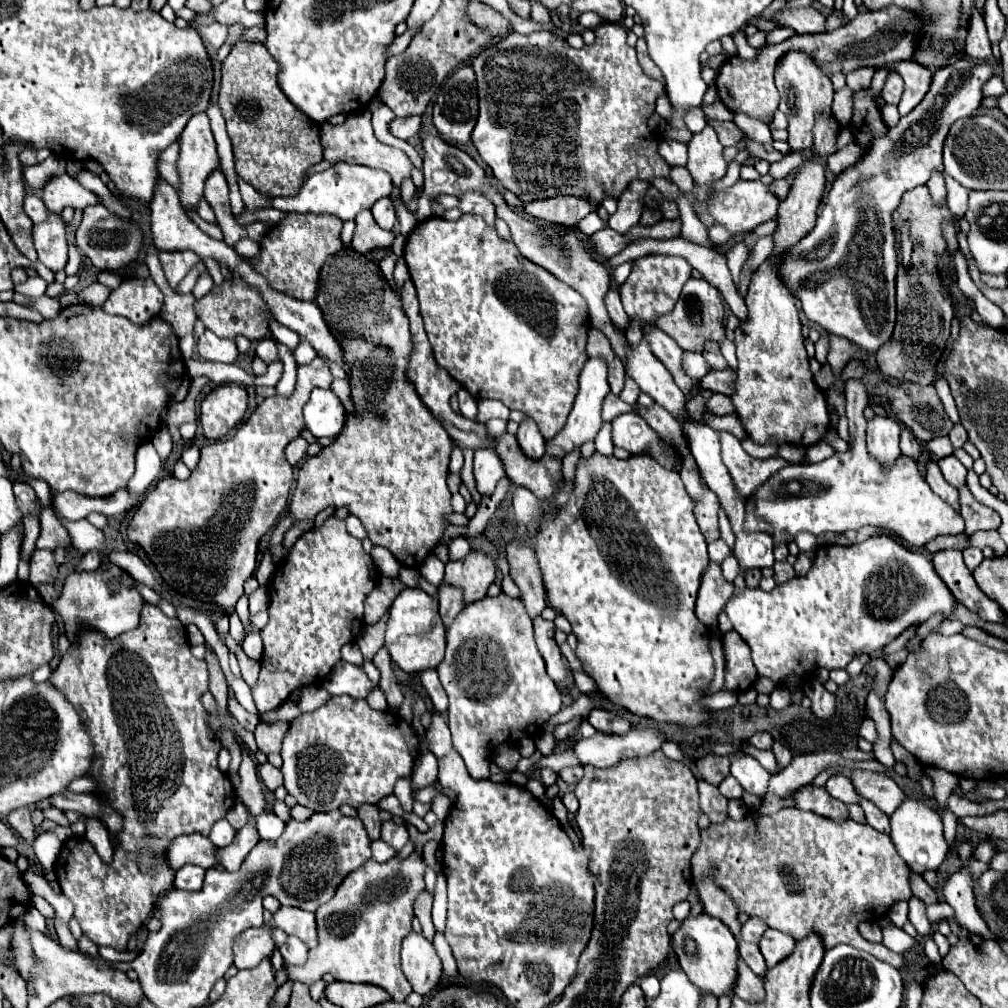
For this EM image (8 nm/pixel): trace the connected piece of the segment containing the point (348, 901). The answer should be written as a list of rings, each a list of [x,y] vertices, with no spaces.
[[[412,852],[406,860],[392,858],[382,864],[368,860],[358,870],[350,872],[338,886],[334,898],[316,910],[320,944],[318,944],[318,948],[310,950],[308,962],[304,966],[290,966],[288,968],[290,980],[300,980],[310,986],[310,984],[322,980],[322,976],[330,972],[334,980],[376,984],[376,986],[388,990],[388,994],[396,1002],[404,1002],[406,996],[412,992],[412,988],[410,988],[406,976],[402,974],[398,952],[400,952],[402,940],[412,932],[414,900],[424,890],[424,872],[426,872],[426,862],[424,862],[424,856],[418,852]]]

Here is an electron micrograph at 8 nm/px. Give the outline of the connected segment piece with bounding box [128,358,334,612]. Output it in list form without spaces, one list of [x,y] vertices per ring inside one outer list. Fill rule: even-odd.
[[[320,358],[312,360],[312,364],[308,366],[300,366],[292,396],[266,398],[250,416],[250,420],[236,430],[232,438],[218,440],[200,448],[200,462],[192,470],[188,480],[180,482],[174,476],[166,476],[152,492],[148,492],[148,496],[142,500],[130,520],[128,540],[138,544],[146,552],[162,580],[172,590],[198,602],[214,602],[226,612],[234,610],[234,604],[244,592],[244,580],[254,574],[258,544],[268,532],[268,528],[276,524],[290,496],[294,470],[284,456],[284,448],[306,428],[302,420],[302,408],[310,392],[314,388],[330,388],[332,380],[334,376],[330,374],[328,364]]]

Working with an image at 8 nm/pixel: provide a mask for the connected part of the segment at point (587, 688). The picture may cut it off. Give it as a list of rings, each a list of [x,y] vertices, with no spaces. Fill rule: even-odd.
[[[572,672],[574,674],[574,682],[576,682],[576,688],[582,692],[582,694],[592,694],[596,692],[596,686],[594,686],[594,680],[590,676],[586,676],[584,672]]]

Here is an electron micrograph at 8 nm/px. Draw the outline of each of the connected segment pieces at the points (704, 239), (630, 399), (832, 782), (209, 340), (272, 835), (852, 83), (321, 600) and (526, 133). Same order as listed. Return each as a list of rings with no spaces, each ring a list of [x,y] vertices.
[[[685,195],[675,201],[680,208],[680,222],[682,222],[682,232],[680,236],[684,240],[690,240],[694,244],[702,244],[708,248],[716,248],[710,238],[708,238],[708,228],[698,220],[698,216],[694,216],[694,210],[690,208],[690,198]]]
[[[626,378],[626,386],[624,386],[624,390],[620,392],[620,398],[622,398],[624,402],[628,402],[628,404],[636,404],[638,394],[640,394],[638,384],[636,384],[632,378]]]
[[[830,776],[830,780],[826,782],[826,790],[832,798],[844,804],[858,804],[858,794],[846,776]]]
[[[206,330],[198,338],[198,354],[208,360],[208,362],[236,362],[238,358],[238,348],[234,340],[228,338],[218,338],[214,332]]]
[[[270,810],[258,816],[258,834],[262,840],[276,840],[284,832],[284,822]]]
[[[858,68],[846,76],[846,84],[852,90],[864,90],[870,86],[872,76],[874,76],[874,68]]]
[[[330,516],[320,528],[308,530],[302,534],[294,546],[290,548],[286,560],[278,566],[274,572],[268,594],[270,594],[270,606],[268,606],[268,624],[262,628],[262,640],[264,640],[264,652],[260,660],[260,678],[256,686],[252,688],[254,704],[260,714],[270,712],[284,704],[290,694],[308,684],[322,682],[330,670],[340,662],[340,648],[356,638],[356,630],[362,628],[362,614],[364,614],[364,600],[376,586],[376,568],[370,560],[370,556],[364,552],[362,542],[346,532],[344,520]]]
[[[610,22],[600,24],[600,28],[596,28],[594,44],[584,46],[580,50],[570,48],[564,38],[560,38],[558,34],[550,34],[550,32],[538,32],[538,34],[530,34],[530,36],[508,34],[504,40],[494,42],[486,50],[482,50],[478,56],[474,56],[472,68],[478,76],[476,80],[478,80],[478,98],[480,98],[480,116],[478,116],[478,122],[472,132],[472,142],[476,146],[480,158],[492,168],[494,178],[504,188],[514,192],[516,198],[522,200],[524,204],[532,202],[532,200],[552,198],[552,196],[578,196],[578,198],[584,198],[584,200],[596,204],[596,208],[598,208],[602,204],[602,200],[606,198],[606,194],[610,198],[618,200],[622,196],[622,192],[628,188],[628,184],[634,180],[644,180],[650,184],[654,178],[668,178],[670,164],[666,164],[666,160],[660,156],[660,152],[658,152],[660,140],[654,138],[652,130],[648,128],[648,118],[654,114],[654,102],[658,96],[664,94],[664,86],[656,80],[650,80],[648,76],[644,76],[644,72],[636,60],[636,50],[626,44],[626,30],[622,28],[622,24],[610,24]]]

